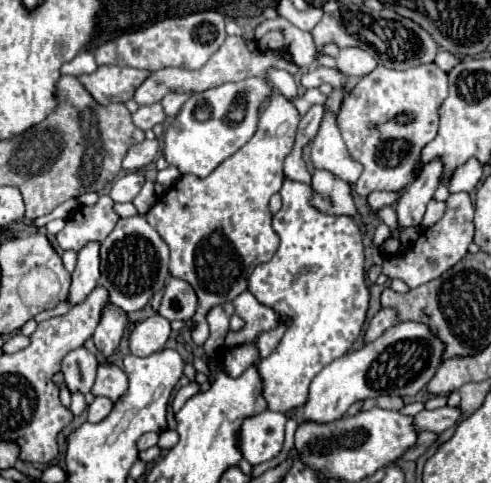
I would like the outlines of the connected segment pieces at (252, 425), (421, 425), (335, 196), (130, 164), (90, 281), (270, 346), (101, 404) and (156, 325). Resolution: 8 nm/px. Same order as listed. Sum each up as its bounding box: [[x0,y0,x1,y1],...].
[[242,410,286,464],[414,408,460,432],[312,170,356,216],[122,140,158,172],[68,242,100,306],[256,324,286,356],[88,396,114,422],[128,314,170,358]]

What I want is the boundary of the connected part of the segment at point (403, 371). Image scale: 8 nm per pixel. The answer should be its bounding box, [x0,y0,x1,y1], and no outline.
[304,322,442,422]

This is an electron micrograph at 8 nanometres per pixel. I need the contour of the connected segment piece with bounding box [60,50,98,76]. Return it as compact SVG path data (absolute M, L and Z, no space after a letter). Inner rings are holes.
M80 52L72 62L66 62L64 66L62 66L62 74L72 74L72 76L80 76L80 74L90 74L90 72L94 72L98 66L96 66L96 62L94 62L94 56L92 56L92 52Z

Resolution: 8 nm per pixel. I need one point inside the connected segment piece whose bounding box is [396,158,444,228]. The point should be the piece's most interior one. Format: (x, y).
(411, 205)

